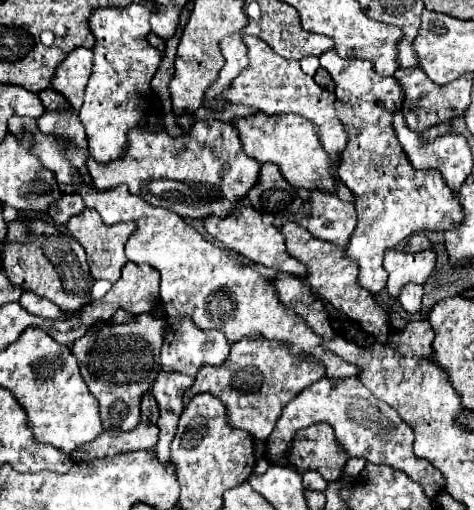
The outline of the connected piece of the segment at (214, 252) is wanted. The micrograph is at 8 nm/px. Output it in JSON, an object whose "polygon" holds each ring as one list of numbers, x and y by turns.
{"polygon":[[67,108,67,112,45,112,37,126,39,132,55,136,57,144,67,146,67,156,71,164,79,170,83,180,79,184,61,186,63,194,81,194,87,208,95,208,103,222,125,222,135,220,137,230,129,238,125,246,125,256,135,264,147,264,151,268,157,268,161,274,161,302,165,320,169,324,175,324,183,316,191,316,193,322,203,330,221,330,225,332,227,340,237,342,245,336,265,336,275,340,287,340,291,344,293,354,309,354,315,360,325,364,327,378,341,380,343,376,357,376,359,368,343,358,339,358,335,352,323,348,323,338,315,334,299,314,285,308,277,294,273,282,269,278,263,278,259,272,255,272,249,264,239,262,233,254,225,252,223,248,211,244,205,240,193,226,189,226,181,216,167,208,157,208,147,202,143,202,139,196,131,194,125,186,117,186,111,190,97,190,91,184,89,172,87,172,87,134,79,120,79,114,73,108]]}

